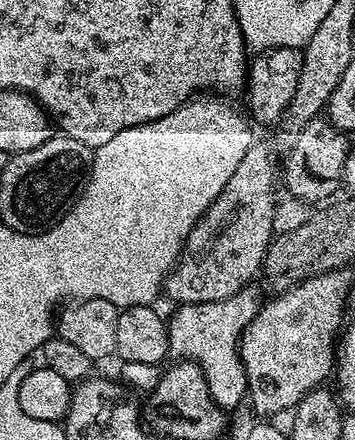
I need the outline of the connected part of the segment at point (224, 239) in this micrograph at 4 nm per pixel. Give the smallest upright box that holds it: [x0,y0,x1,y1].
[162,139,278,305]

